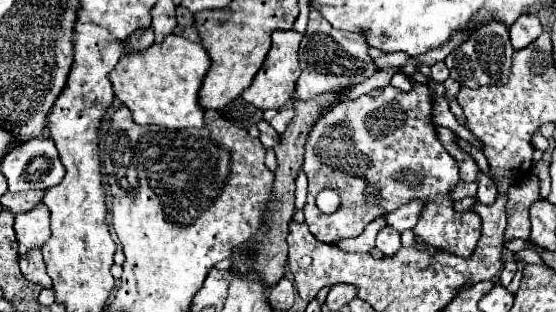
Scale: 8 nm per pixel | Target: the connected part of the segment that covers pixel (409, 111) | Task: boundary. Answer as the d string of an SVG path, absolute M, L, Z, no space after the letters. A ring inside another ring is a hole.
M387 85L383 89L373 89L371 93L361 95L359 99L343 101L315 121L305 143L303 171L307 173L309 179L309 193L303 211L309 231L319 241L337 243L339 239L345 237L357 237L373 219L381 217L383 213L395 211L413 199L421 199L423 209L415 225L415 235L421 237L427 245L435 247L437 251L449 251L459 257L471 257L481 237L481 221L475 211L463 211L463 213L453 211L451 191L455 189L455 185L461 183L459 163L447 153L447 149L443 149L431 119L431 109L433 109L433 95L429 85L413 85L409 93ZM323 189L333 189L341 197L339 209L331 215L319 211L315 203L315 197Z

